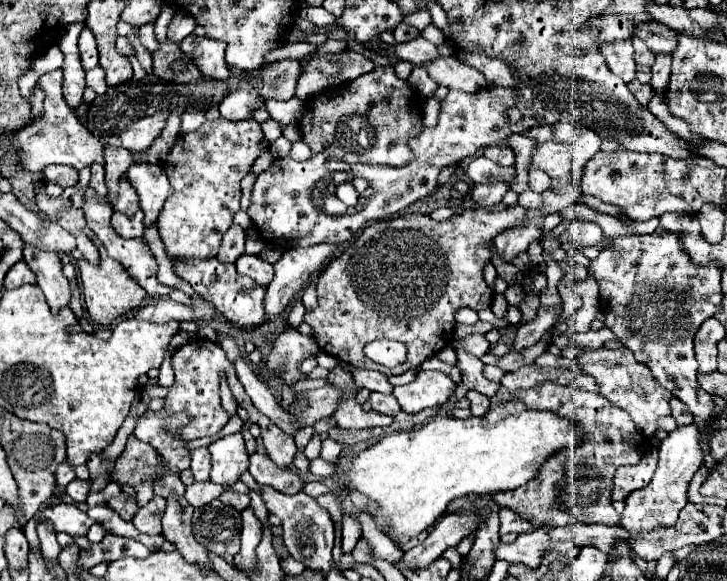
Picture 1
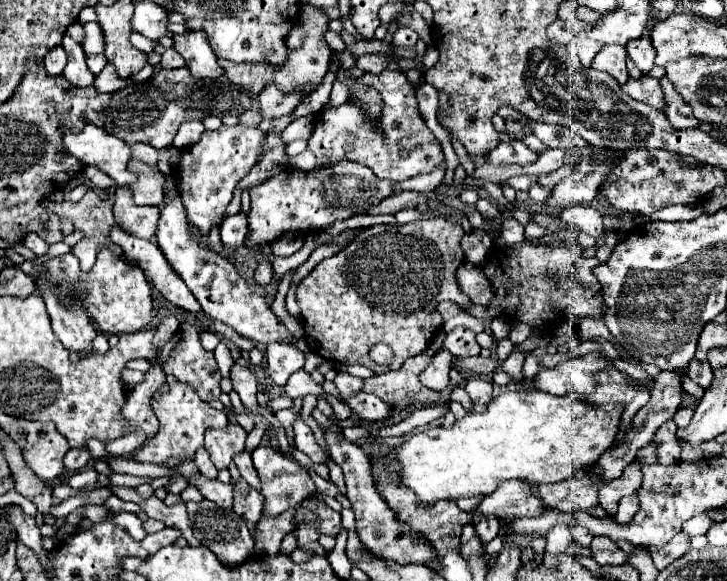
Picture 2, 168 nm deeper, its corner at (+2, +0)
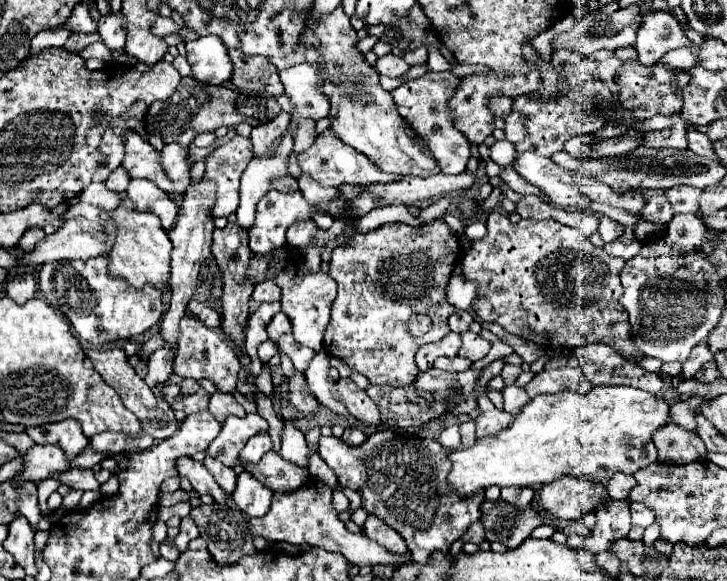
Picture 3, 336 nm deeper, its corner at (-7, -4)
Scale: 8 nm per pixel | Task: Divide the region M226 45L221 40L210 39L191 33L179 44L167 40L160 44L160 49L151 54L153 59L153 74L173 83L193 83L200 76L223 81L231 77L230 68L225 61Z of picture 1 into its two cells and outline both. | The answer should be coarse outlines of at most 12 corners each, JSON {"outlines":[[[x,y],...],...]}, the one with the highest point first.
{"outlines":[[[191,33],[180,50],[203,78],[231,77],[221,40]],[[167,40],[151,54],[153,74],[173,83],[199,79],[201,71]]]}

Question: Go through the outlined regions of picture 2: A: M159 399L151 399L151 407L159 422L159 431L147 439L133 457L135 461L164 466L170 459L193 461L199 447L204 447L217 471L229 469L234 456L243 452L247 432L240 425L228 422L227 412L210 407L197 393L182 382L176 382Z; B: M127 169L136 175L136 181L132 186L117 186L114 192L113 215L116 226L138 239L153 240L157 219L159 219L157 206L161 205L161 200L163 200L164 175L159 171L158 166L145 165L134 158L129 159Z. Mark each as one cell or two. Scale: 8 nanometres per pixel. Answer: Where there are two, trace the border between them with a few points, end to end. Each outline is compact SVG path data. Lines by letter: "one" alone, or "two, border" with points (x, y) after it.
A: two, border (229, 424), (223, 429), (210, 428), (204, 434), (203, 446)
B: two, border (131, 186), (131, 198), (136, 204), (156, 206)

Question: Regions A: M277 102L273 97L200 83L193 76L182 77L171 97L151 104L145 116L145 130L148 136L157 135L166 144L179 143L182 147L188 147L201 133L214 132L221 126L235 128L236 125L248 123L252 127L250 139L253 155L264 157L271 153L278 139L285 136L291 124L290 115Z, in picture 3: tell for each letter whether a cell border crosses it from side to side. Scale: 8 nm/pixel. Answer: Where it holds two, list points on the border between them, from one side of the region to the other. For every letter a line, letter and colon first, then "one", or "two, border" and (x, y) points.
A: two, border (281, 109), (272, 119), (252, 127)

